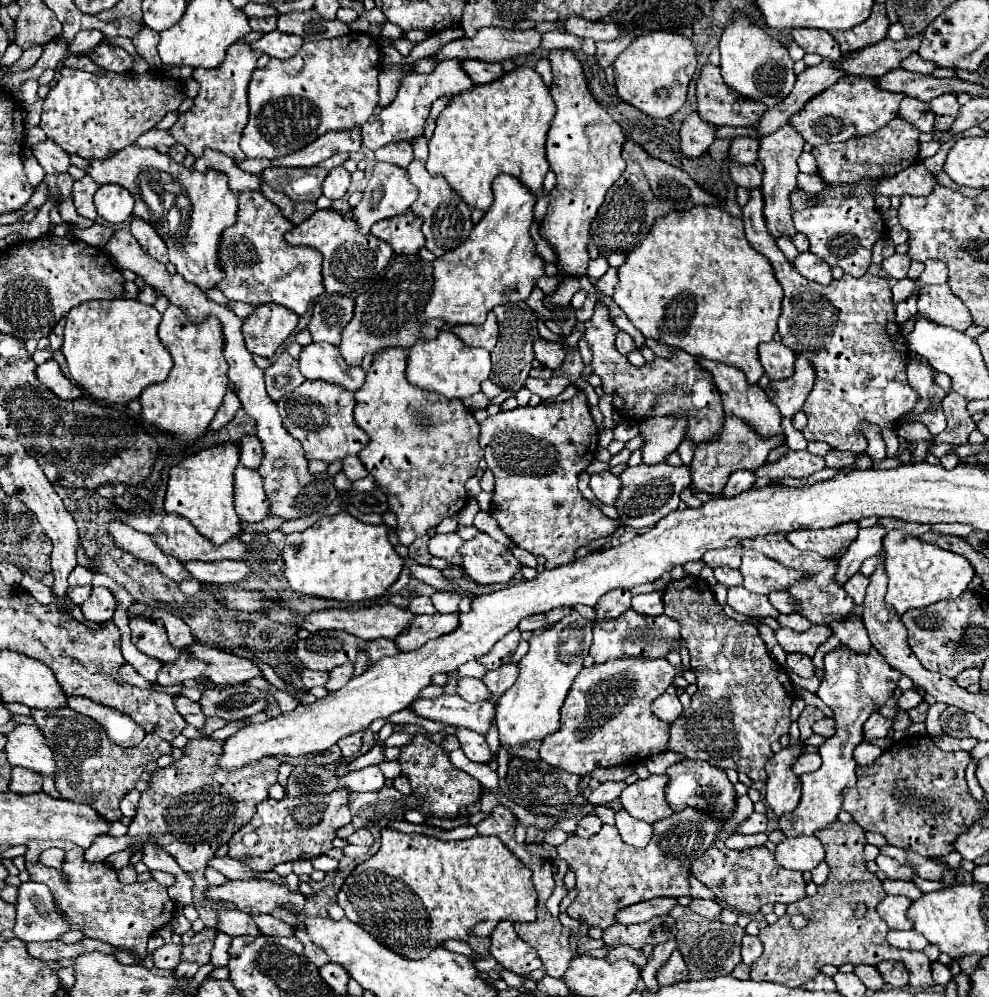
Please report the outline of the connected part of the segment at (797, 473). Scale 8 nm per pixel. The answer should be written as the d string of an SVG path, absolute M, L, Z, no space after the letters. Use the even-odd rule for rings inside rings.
M789 451L779 461L771 465L763 465L755 471L757 477L769 477L773 481L791 475L791 477L809 477L811 473L825 467L825 459L819 455L811 455L809 451Z

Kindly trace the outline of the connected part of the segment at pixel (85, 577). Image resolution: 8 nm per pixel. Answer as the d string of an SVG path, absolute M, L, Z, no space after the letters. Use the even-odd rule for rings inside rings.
M77 565L77 567L71 571L71 575L69 575L69 585L71 585L71 587L75 587L75 585L89 585L89 583L91 583L91 577L93 577L93 573L91 573L87 567Z

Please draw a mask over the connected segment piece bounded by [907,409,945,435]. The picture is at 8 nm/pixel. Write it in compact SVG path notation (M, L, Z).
M941 409L923 413L923 415L919 415L915 419L907 419L907 421L921 421L921 423L925 423L927 429L929 429L929 433L933 433L933 435L939 435L945 429L945 415L943 415Z

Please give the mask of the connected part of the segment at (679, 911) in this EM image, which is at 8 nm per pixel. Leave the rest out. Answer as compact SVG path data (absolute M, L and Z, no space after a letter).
M677 905L671 909L673 919L677 921L677 949L681 951L687 969L689 969L689 979L699 981L699 979L709 979L709 977L719 977L719 975L729 975L739 963L741 963L741 937L745 931L739 925L727 925L721 921L709 921L701 915L695 915L683 905Z

